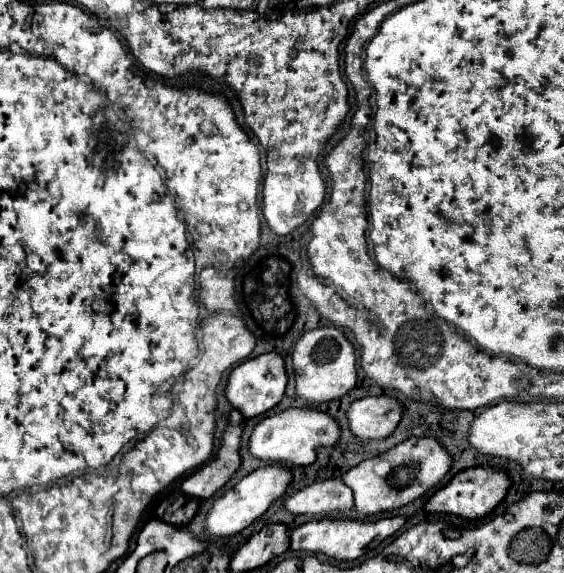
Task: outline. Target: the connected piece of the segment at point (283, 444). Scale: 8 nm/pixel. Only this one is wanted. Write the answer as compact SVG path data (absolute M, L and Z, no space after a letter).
M291 408L261 420L249 436L249 452L267 464L289 464L289 466L309 466L317 460L317 450L333 446L339 440L337 422L319 410L299 410Z

